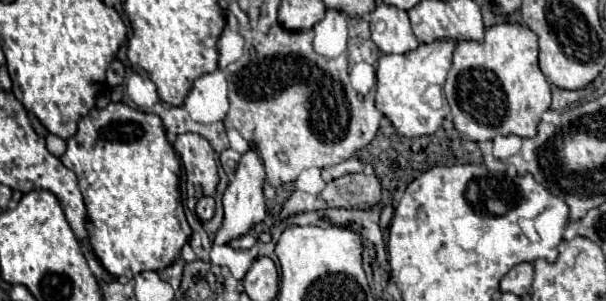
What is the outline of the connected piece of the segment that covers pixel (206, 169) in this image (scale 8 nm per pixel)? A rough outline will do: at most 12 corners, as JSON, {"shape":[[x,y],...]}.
{"shape":[[175,137],[187,171],[187,207],[215,195],[219,173],[209,141]]}

